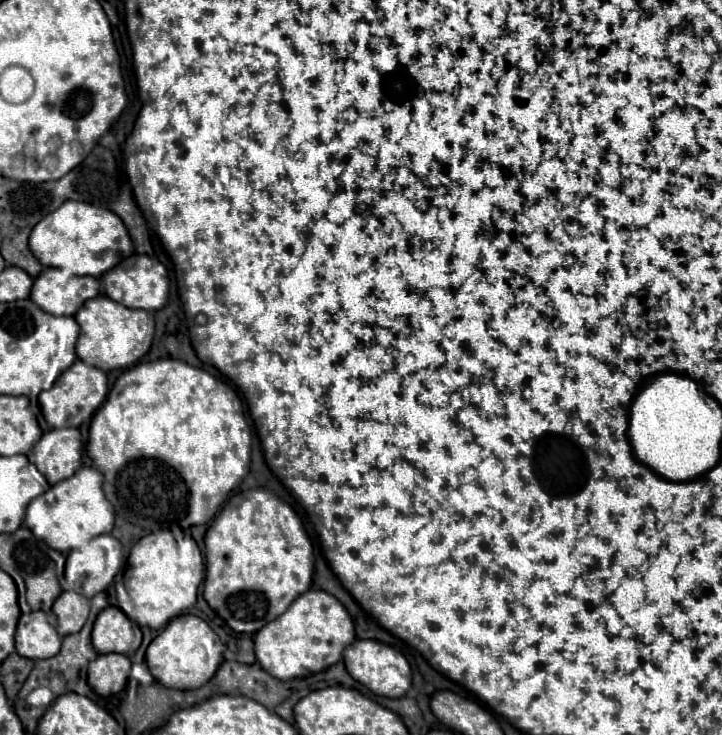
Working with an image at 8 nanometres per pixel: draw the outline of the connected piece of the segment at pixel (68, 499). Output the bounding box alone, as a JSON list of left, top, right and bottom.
[25,466,115,554]

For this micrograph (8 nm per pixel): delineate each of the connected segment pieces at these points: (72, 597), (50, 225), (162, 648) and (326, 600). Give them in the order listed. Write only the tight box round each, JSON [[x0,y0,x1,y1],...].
[[52,592,89,636],[29,202,133,278],[145,614,223,690],[255,590,355,680]]

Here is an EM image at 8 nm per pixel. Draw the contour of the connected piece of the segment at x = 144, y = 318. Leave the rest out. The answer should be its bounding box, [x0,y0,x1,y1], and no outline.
[75,294,155,372]

